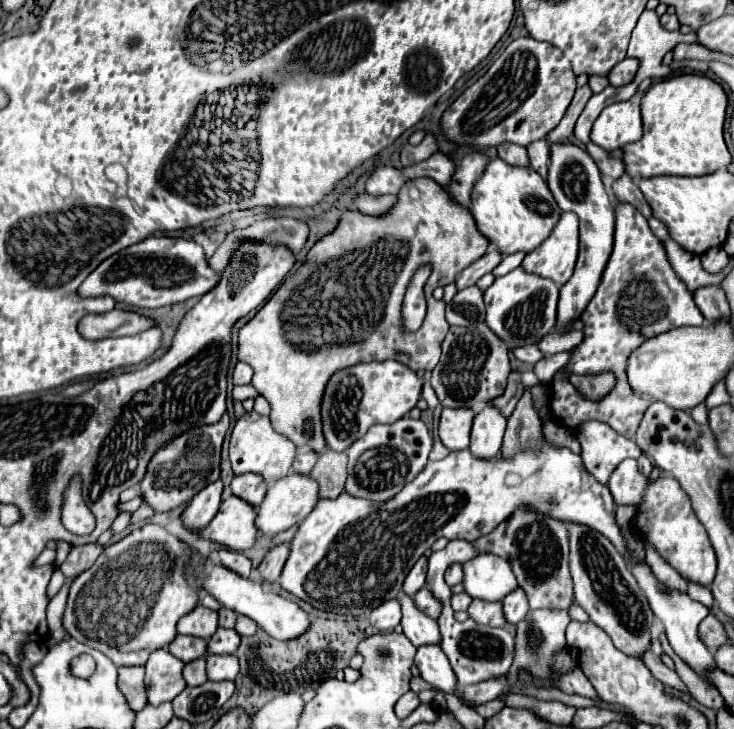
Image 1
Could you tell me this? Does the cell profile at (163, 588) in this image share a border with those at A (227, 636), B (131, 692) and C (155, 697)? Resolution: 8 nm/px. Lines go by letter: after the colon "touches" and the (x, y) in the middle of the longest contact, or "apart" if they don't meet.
A: apart
B: touches (131, 665)
C: touches (152, 651)

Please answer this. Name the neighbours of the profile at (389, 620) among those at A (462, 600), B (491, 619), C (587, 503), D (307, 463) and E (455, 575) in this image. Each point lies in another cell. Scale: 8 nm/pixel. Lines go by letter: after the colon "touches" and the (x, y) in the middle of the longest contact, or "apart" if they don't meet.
A: apart
B: apart
C: touches (380, 604)
D: apart
E: apart

